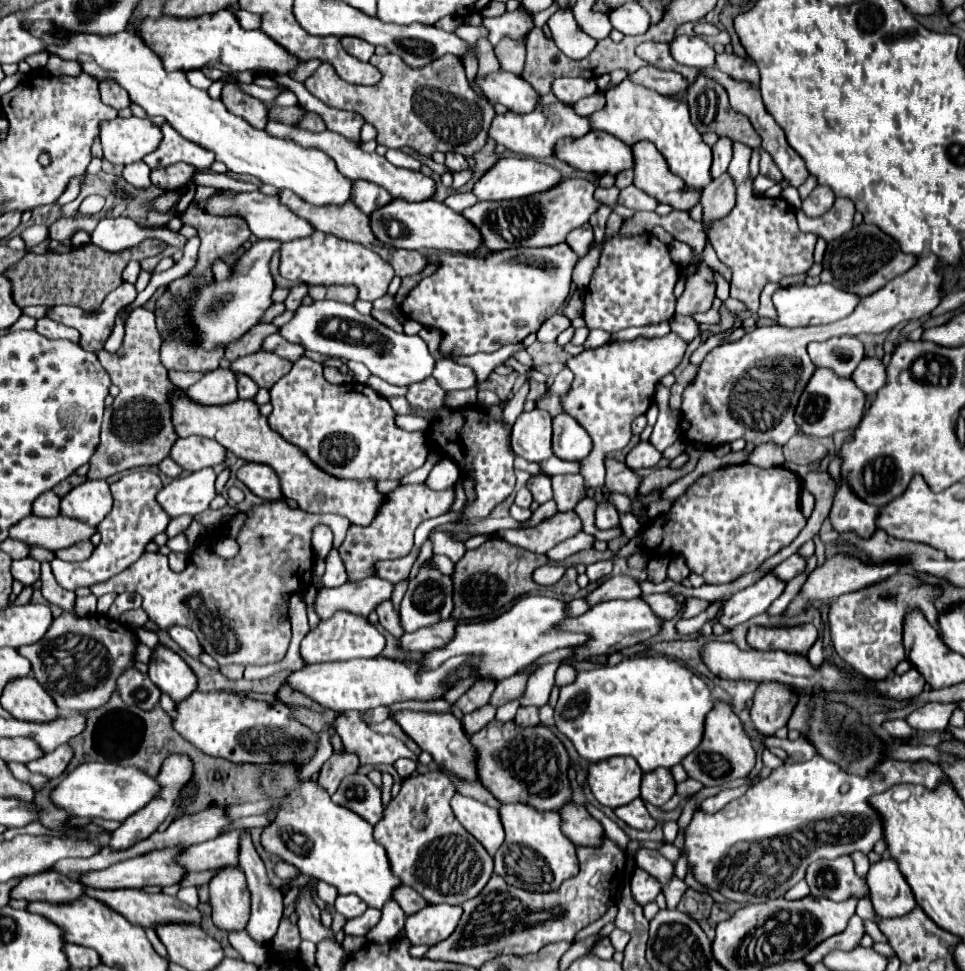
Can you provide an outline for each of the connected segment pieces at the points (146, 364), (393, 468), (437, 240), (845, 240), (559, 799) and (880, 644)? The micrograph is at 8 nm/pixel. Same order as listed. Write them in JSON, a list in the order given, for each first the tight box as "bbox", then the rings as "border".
[{"bbox":[90,308,178,480],"border":[[[136,308],[126,320],[126,336],[120,350],[96,352],[100,364],[110,374],[112,384],[120,388],[120,394],[112,408],[104,410],[100,444],[90,460],[90,480],[108,478],[138,466],[154,466],[170,454],[178,436],[172,428],[168,392],[176,386],[168,380],[168,370],[160,362],[160,344],[162,340],[156,330],[154,312]]]},{"bbox":[268,356,428,480],"border":[[[306,356],[294,362],[292,370],[270,388],[272,396],[272,414],[268,416],[268,424],[274,432],[278,432],[284,440],[304,450],[304,454],[330,476],[338,476],[342,480],[400,480],[408,472],[420,468],[428,456],[428,444],[420,432],[404,432],[394,424],[394,410],[388,400],[376,394],[370,386],[348,382],[342,386],[334,386],[326,382],[322,376],[322,364],[318,364]]]},{"bbox":[370,200,482,252],"border":[[[392,200],[384,208],[378,208],[370,216],[370,228],[376,240],[392,248],[406,248],[406,250],[450,250],[450,252],[474,252],[482,240],[480,232],[458,212],[450,210],[446,204],[436,200],[422,200],[422,202],[406,202],[406,200]]]},{"bbox":[820,224,916,298],"border":[[[860,224],[860,226],[854,226],[842,238],[828,244],[824,262],[822,262],[820,280],[844,292],[852,292],[864,298],[880,290],[886,280],[892,280],[904,274],[908,268],[912,268],[912,264],[916,264],[916,256],[904,254],[896,244],[896,240],[892,240],[888,234],[884,234],[880,228],[872,224]]]},{"bbox":[470,720,572,812],"border":[[[492,720],[482,730],[472,734],[470,740],[478,756],[476,772],[480,772],[480,784],[502,804],[526,802],[544,812],[558,810],[572,798],[566,776],[570,758],[564,744],[550,728],[542,724],[522,728],[516,722]]]},{"bbox":[828,572,942,680],"border":[[[898,572],[890,576],[886,582],[874,584],[872,588],[838,596],[828,612],[832,644],[838,656],[850,668],[862,672],[870,680],[888,678],[898,666],[898,662],[906,658],[902,646],[904,616],[910,612],[910,608],[920,608],[930,620],[930,624],[936,626],[938,610],[934,608],[934,600],[938,598],[940,592],[942,590],[922,584],[908,572]]]}]

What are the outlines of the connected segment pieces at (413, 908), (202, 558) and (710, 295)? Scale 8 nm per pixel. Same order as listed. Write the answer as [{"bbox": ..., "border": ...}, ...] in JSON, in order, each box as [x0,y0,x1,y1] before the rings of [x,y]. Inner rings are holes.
[{"bbox":[394,886,428,916],"border":[[[400,886],[400,888],[394,892],[394,896],[396,896],[394,900],[400,904],[400,908],[404,910],[406,916],[416,914],[420,908],[428,906],[428,902],[426,902],[414,888],[410,888],[410,886]]]},{"bbox":[90,500,350,666],"border":[[[284,500],[262,502],[246,512],[246,522],[236,536],[238,554],[234,558],[218,556],[212,536],[204,532],[202,542],[190,552],[184,572],[172,572],[166,556],[160,556],[160,552],[144,552],[140,562],[108,582],[94,584],[90,590],[96,598],[106,592],[122,594],[124,590],[142,594],[142,608],[152,622],[162,630],[168,630],[172,624],[190,628],[196,632],[204,652],[220,666],[280,662],[292,638],[290,620],[282,618],[280,608],[288,606],[288,596],[304,592],[312,582],[314,550],[310,540],[318,524],[326,524],[332,530],[334,548],[338,550],[350,526],[344,516],[292,510]]]},{"bbox":[676,260,716,316],"border":[[[700,260],[696,274],[686,280],[686,290],[678,298],[676,314],[690,316],[694,312],[706,312],[712,306],[714,296],[716,296],[716,280],[712,268],[704,260]]]}]

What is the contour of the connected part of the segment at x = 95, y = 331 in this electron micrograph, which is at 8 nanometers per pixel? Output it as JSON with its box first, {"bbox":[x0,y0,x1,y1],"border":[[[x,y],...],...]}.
{"bbox":[48,282,136,352],"border":[[[128,282],[118,286],[118,290],[110,292],[96,312],[84,312],[81,308],[65,305],[62,308],[52,308],[48,318],[58,320],[66,326],[72,326],[80,332],[80,346],[84,350],[96,352],[104,348],[106,338],[114,328],[114,318],[122,306],[130,304],[136,298],[136,288]]]}

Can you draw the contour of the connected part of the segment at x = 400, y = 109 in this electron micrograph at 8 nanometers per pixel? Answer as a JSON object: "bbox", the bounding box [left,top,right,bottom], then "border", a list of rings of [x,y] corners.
{"bbox":[304,54,496,158],"border":[[[374,54],[370,64],[382,72],[382,80],[374,86],[346,84],[330,64],[320,64],[304,86],[330,108],[360,114],[376,128],[376,142],[386,148],[408,146],[422,156],[432,156],[436,150],[458,152],[466,158],[484,148],[496,112],[484,96],[470,88],[458,56],[440,56],[424,68],[410,68],[396,54]]]}

